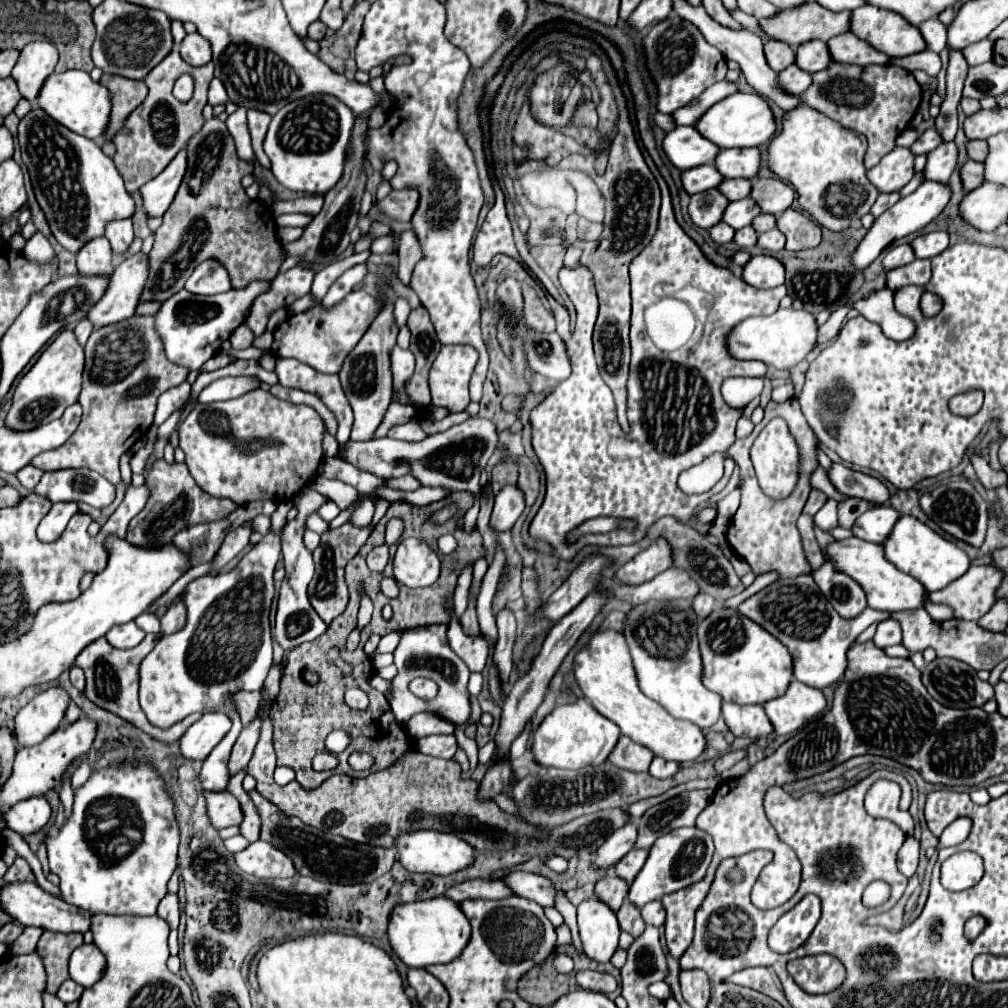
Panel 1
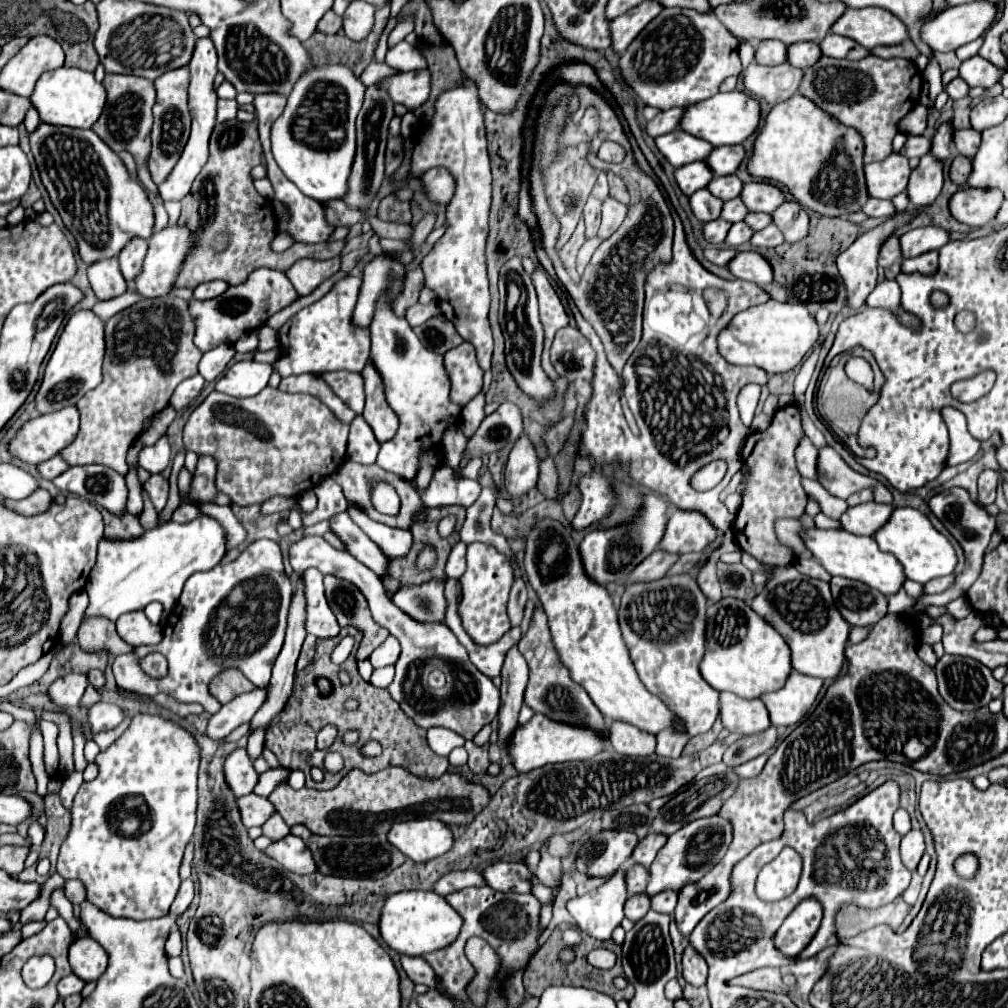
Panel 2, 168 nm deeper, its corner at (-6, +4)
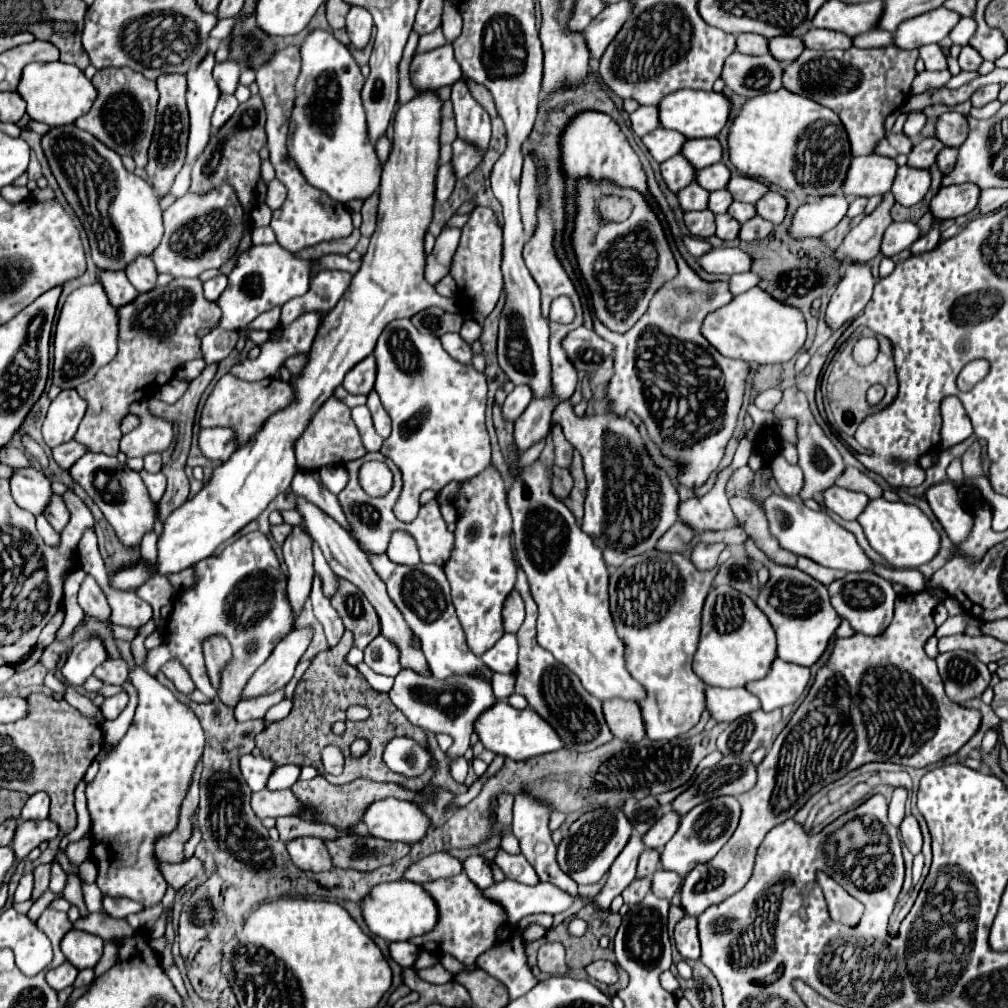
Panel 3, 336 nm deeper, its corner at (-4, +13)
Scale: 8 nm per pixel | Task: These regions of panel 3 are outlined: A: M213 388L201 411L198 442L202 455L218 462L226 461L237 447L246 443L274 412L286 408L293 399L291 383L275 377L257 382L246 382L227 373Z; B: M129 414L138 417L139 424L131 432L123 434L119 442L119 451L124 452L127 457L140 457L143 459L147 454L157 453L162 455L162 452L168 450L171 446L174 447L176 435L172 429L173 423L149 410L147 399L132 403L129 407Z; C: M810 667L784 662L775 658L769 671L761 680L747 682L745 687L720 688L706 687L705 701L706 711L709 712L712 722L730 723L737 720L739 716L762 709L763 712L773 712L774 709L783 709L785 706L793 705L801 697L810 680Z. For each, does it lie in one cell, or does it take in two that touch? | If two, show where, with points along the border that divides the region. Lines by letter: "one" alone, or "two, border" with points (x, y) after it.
A: two, border (201, 428), (214, 425), (231, 427), (236, 435), (238, 445)
B: one
C: two, border (745, 686), (758, 700), (761, 708)

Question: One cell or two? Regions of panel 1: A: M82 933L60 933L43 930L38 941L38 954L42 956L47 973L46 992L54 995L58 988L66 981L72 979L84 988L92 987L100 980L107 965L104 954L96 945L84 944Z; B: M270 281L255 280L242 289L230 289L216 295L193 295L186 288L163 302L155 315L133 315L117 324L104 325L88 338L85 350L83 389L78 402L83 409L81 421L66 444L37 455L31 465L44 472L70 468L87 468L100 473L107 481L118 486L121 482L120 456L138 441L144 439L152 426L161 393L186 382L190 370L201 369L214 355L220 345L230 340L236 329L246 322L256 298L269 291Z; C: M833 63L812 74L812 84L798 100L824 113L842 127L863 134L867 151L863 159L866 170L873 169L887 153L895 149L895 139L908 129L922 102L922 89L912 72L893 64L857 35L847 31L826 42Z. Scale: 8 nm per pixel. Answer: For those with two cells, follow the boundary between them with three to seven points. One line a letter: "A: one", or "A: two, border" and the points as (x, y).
A: two, border (83, 944), (80, 944), (68, 957), (69, 978)
B: two, border (155, 315), (154, 327), (162, 342), (162, 350), (174, 363), (181, 364), (190, 369)
C: two, border (889, 60), (885, 64), (870, 63), (865, 65), (833, 62)

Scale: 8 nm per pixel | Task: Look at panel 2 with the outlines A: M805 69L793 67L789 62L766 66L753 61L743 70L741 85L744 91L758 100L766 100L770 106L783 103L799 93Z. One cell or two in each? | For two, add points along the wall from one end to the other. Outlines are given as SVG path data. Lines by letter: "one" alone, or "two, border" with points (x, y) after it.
A: one

